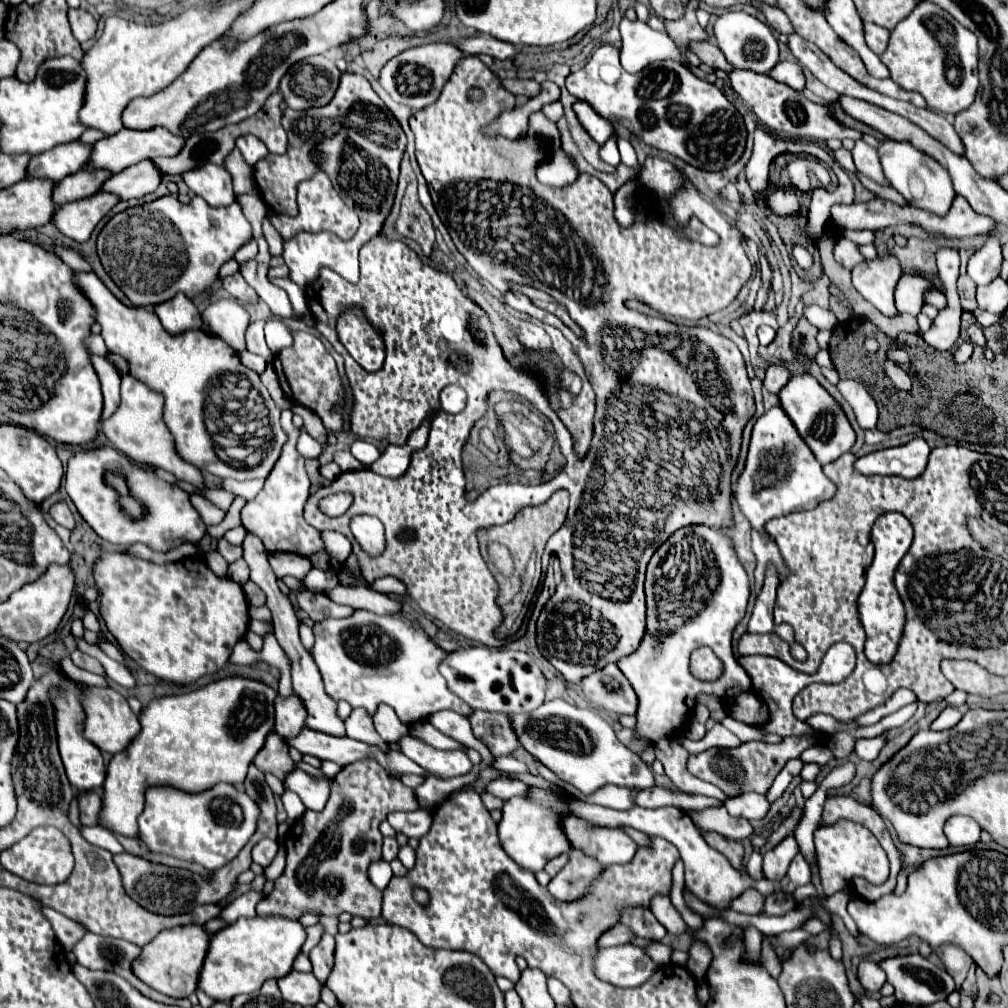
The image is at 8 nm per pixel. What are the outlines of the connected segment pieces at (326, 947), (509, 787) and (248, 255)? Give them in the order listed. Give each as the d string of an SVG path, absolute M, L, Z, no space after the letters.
M324 933L320 943L310 951L310 961L312 973L318 977L320 983L324 983L334 963L334 937L330 933Z
M498 777L498 779L492 779L488 785L486 785L486 791L494 797L500 797L500 799L510 799L510 797L520 797L520 795L528 795L528 785L518 781L518 779L506 779L506 777Z
M252 239L250 243L246 243L244 247L240 247L238 249L238 253L236 253L236 261L238 261L238 265L244 265L244 263L248 263L250 259L254 259L256 257L256 253L258 253L258 245L256 245L256 241Z

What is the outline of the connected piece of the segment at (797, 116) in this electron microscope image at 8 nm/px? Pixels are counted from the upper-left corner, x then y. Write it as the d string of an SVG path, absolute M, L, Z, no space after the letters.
M734 69L730 71L730 83L732 89L752 107L752 111L758 115L758 119L768 125L770 129L786 135L786 137L794 137L794 139L814 139L814 141L826 141L830 137L836 139L860 139L860 133L856 137L854 129L842 125L838 119L834 119L828 109L824 105L812 103L808 101L800 91L794 91L792 87L774 81L770 75L760 75L748 69Z

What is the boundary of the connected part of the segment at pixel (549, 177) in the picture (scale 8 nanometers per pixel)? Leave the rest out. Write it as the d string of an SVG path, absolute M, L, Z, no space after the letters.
M561 147L556 148L552 156L540 163L536 169L538 180L553 187L564 187L572 183L576 175L576 165L572 163L572 159L568 159L568 154L564 153Z

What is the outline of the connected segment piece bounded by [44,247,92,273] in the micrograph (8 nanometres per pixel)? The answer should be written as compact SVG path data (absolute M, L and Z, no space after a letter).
M44 247L44 249L50 249L50 251L56 251L74 271L82 271L82 273L90 273L92 267L88 261L84 261L76 251L72 249L62 249L62 247Z

